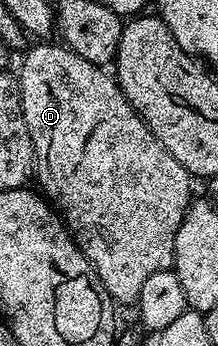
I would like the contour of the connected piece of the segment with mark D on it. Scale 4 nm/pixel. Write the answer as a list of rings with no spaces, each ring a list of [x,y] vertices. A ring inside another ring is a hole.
[[[64,44],[56,45],[30,45],[19,73],[23,120],[35,155],[35,182],[37,178],[40,193],[59,211],[114,303],[134,305],[150,276],[172,267],[175,238],[191,205],[191,175],[159,144],[108,69],[83,60]]]

